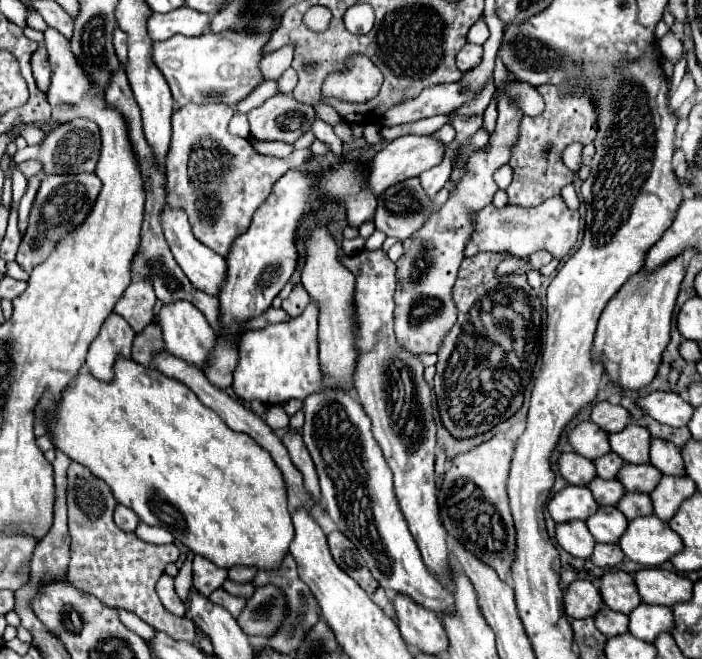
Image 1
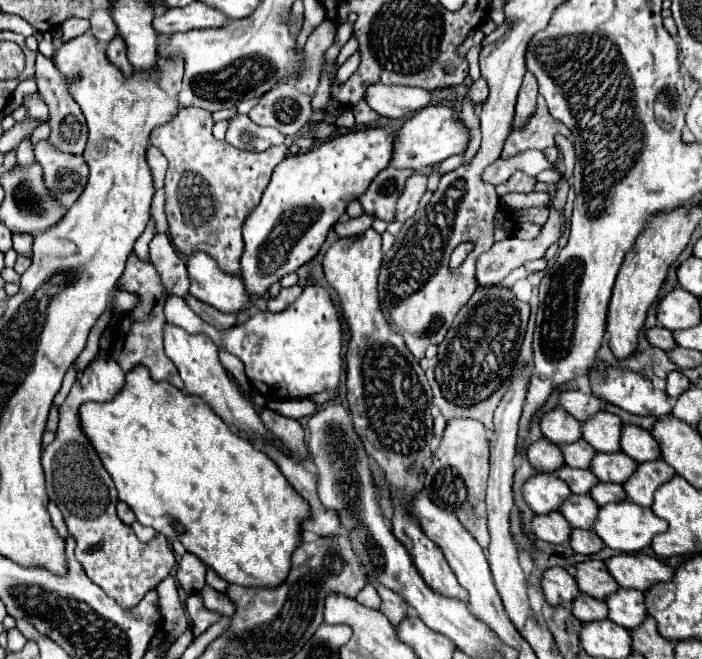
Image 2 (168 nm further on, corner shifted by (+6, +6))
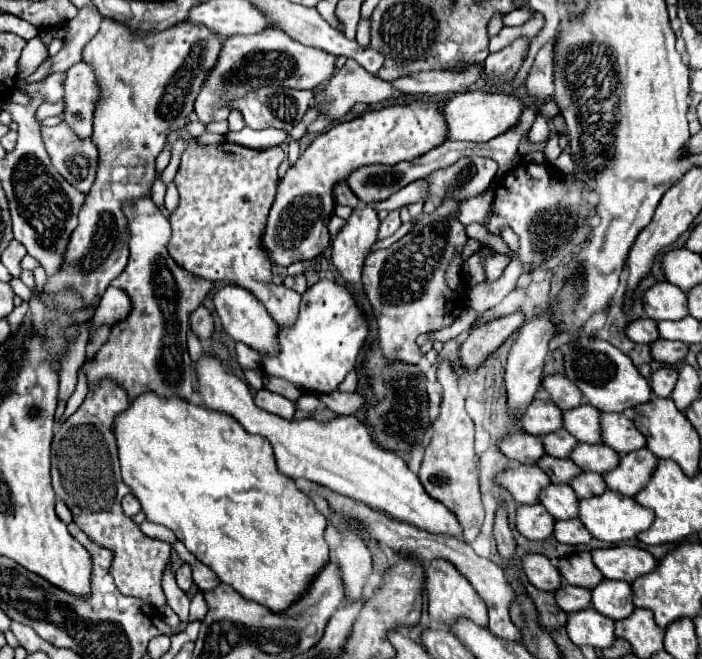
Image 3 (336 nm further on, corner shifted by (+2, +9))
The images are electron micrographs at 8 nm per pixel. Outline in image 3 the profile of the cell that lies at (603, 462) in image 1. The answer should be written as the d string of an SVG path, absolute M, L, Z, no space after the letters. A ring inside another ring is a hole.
M566 429L546 433L540 439L542 439L546 453L552 457L568 457L570 451L574 449L574 445L578 443L578 441L574 441L574 437L570 437L570 433L566 433Z

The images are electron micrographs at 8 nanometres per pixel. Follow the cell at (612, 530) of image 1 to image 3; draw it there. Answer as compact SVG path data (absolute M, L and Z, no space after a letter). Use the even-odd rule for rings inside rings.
M550 483L546 489L540 491L538 503L554 519L574 519L578 517L578 497L568 485L554 485Z

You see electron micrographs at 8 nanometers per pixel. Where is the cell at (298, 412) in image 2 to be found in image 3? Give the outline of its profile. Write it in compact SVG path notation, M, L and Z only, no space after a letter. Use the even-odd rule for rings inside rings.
M306 393L306 395L302 395L302 397L298 399L298 409L306 411L306 413L314 411L318 405L320 405L320 403L318 403L318 397L316 397L314 393Z

